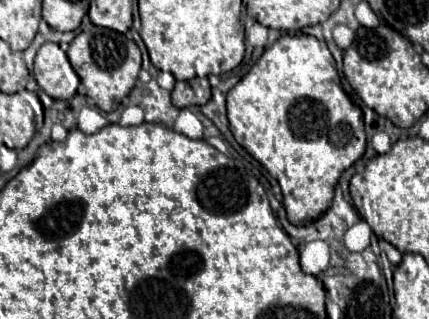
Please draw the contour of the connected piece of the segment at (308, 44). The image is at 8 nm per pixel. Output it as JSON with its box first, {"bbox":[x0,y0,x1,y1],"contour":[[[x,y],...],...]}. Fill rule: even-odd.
{"bbox":[226,35,366,225],"contour":[[[282,35],[272,47],[268,47],[262,57],[256,61],[256,65],[228,91],[226,95],[226,107],[228,107],[228,121],[230,121],[230,131],[234,135],[234,139],[238,141],[238,145],[242,145],[258,163],[264,165],[264,169],[278,179],[279,186],[281,188],[282,195],[284,195],[284,209],[288,213],[288,221],[292,225],[308,225],[312,221],[316,221],[320,215],[326,213],[326,209],[330,207],[332,203],[332,197],[334,197],[334,189],[336,189],[336,183],[338,183],[338,177],[354,163],[358,161],[362,155],[364,155],[364,149],[366,149],[366,133],[364,133],[364,115],[362,115],[362,109],[358,105],[354,105],[350,101],[350,97],[344,93],[342,89],[342,83],[340,83],[340,75],[336,71],[336,65],[334,65],[334,57],[332,53],[328,51],[326,43],[324,41],[318,41],[316,37],[312,35]]]}

